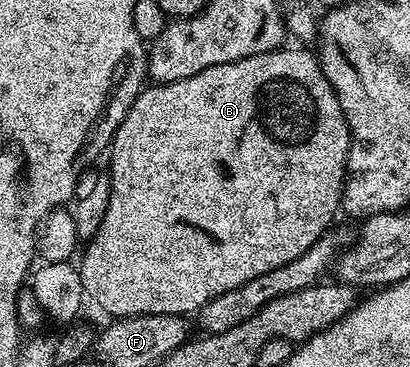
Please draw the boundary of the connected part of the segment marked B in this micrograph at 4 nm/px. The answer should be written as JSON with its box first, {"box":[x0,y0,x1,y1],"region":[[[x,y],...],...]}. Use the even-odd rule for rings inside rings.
{"box":[78,48,352,319],"region":[[[308,48],[288,49],[271,50],[230,64],[214,64],[214,68],[206,68],[198,72],[198,76],[186,80],[145,85],[134,104],[130,104],[110,145],[110,208],[106,208],[102,228],[87,239],[84,259],[78,262],[85,295],[91,301],[93,298],[106,313],[112,314],[108,316],[118,319],[143,314],[195,315],[207,302],[214,300],[214,296],[222,296],[222,292],[230,292],[230,288],[238,288],[246,284],[246,280],[254,280],[254,276],[262,276],[274,268],[282,268],[282,264],[290,264],[290,260],[298,260],[298,256],[305,254],[337,221],[336,213],[339,215],[342,210],[352,134],[348,131],[342,104],[322,72],[319,57],[313,51],[311,54]]]}

